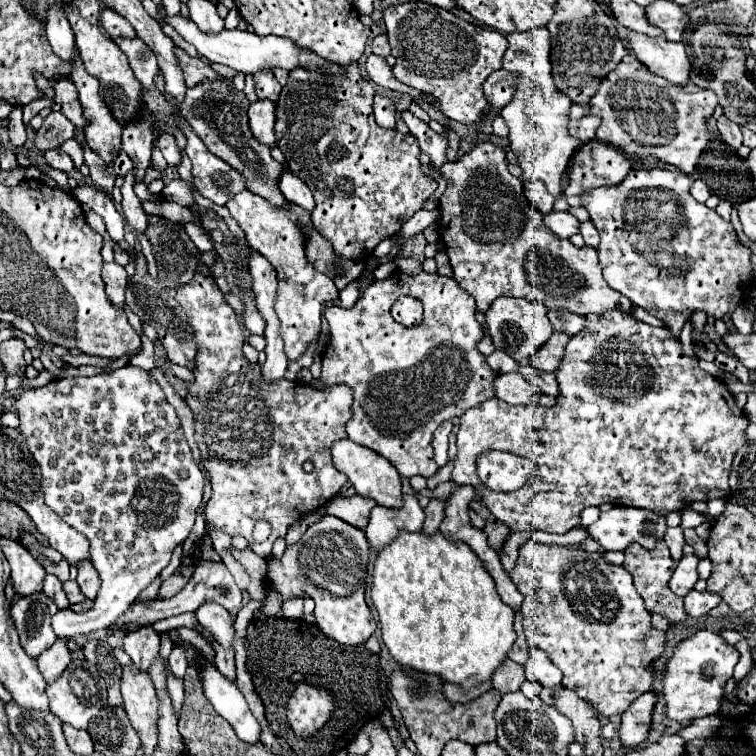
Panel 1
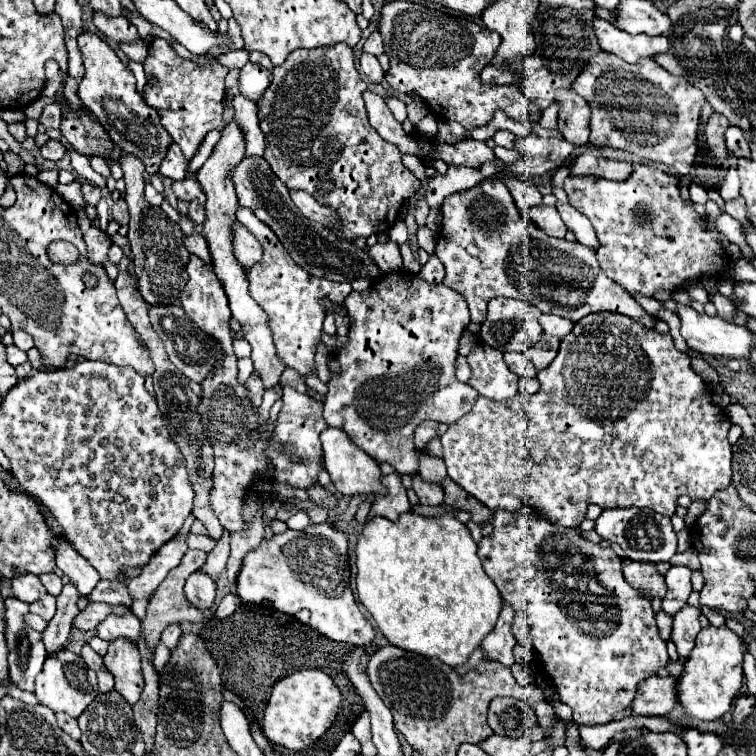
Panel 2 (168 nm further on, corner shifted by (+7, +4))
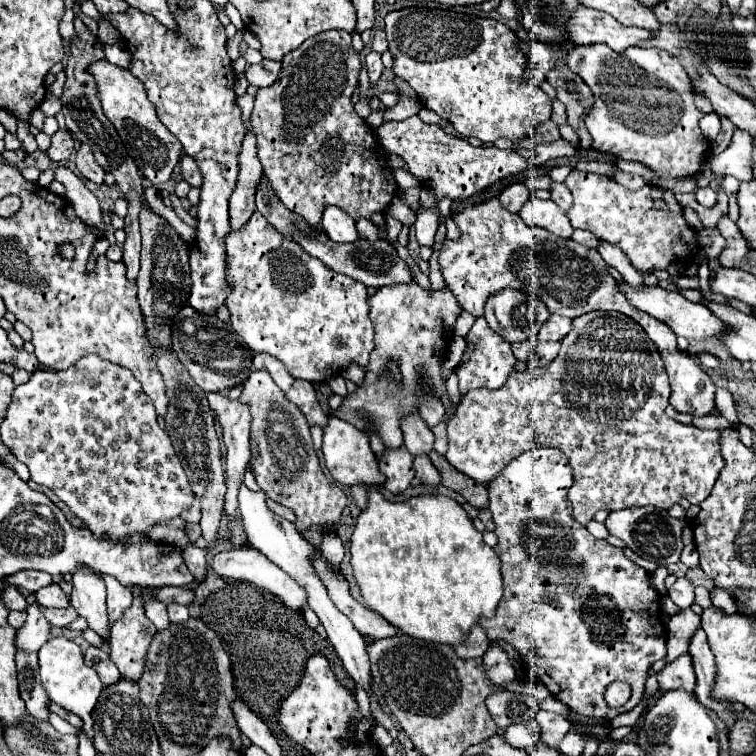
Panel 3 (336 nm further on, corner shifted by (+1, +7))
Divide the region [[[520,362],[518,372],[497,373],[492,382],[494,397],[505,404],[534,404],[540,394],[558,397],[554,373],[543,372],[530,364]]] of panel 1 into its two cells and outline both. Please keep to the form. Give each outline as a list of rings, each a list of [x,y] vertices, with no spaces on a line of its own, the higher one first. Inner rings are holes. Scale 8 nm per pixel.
[[[520,362],[518,372],[525,380],[536,386],[540,394],[558,397],[558,384],[554,373],[543,372],[530,364],[531,362]]]
[[[519,372],[497,373],[492,382],[494,397],[505,404],[534,404],[540,395],[536,386]]]

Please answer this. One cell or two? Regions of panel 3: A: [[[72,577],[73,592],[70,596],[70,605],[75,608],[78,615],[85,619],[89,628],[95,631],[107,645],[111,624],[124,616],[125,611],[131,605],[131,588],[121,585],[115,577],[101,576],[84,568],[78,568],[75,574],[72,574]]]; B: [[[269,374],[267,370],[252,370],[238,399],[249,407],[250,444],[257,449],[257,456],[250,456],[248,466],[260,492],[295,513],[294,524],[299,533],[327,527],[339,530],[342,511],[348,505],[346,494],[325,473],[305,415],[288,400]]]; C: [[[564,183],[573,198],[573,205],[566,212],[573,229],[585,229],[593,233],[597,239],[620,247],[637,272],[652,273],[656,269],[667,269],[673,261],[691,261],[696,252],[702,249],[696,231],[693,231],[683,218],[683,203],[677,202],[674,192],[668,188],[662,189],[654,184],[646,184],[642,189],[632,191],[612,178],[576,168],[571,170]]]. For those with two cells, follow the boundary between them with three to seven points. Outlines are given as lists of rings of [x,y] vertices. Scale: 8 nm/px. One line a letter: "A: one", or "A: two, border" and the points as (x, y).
A: two, border (102, 576), (105, 588), (107, 617), (110, 624)
B: one
C: one

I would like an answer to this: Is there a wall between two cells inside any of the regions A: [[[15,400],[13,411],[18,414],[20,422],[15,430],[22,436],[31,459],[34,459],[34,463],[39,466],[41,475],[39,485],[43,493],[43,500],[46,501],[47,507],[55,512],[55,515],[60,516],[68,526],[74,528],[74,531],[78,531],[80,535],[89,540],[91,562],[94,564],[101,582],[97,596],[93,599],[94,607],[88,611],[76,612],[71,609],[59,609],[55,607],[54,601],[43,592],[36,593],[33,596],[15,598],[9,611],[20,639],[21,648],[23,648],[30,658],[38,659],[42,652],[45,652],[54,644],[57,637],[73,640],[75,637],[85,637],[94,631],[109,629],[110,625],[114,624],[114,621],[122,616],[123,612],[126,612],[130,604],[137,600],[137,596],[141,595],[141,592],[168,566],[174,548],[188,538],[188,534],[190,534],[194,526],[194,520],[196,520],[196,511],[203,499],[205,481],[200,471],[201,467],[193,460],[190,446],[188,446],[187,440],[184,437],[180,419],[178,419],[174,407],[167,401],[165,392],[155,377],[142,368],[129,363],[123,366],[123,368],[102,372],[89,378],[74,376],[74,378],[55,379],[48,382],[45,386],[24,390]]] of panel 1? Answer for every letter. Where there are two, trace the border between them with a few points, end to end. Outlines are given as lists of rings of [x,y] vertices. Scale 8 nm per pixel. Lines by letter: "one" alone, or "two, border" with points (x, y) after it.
A: two, border (58, 608), (50, 618), (51, 629), (57, 636)

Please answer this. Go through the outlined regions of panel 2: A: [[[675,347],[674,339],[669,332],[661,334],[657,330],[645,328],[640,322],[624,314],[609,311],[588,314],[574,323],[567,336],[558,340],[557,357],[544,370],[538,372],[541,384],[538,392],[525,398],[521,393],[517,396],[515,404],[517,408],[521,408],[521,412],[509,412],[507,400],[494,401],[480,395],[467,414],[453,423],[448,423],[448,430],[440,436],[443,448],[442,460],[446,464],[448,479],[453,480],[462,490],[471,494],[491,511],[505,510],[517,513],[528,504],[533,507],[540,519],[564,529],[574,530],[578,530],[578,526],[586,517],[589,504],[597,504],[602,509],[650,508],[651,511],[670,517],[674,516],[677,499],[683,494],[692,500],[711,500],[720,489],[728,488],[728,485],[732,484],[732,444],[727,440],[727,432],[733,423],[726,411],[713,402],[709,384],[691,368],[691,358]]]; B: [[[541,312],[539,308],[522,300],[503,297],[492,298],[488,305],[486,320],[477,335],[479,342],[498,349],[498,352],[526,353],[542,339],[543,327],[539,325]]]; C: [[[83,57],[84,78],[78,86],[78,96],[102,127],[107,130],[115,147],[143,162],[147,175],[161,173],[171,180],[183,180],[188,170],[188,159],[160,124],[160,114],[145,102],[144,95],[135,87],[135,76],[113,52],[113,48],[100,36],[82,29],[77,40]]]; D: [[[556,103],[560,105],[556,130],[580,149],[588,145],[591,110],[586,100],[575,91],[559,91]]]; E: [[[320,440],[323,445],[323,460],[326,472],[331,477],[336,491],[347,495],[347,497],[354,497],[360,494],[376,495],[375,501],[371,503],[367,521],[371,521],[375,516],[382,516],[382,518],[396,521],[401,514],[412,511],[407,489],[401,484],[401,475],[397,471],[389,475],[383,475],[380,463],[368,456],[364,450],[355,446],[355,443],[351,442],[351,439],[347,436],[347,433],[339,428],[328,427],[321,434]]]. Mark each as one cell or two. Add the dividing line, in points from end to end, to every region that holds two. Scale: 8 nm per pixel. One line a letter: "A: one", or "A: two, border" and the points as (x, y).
A: one
B: one
C: two, border (171, 140), (166, 148), (164, 157), (160, 161), (158, 172)
D: one
E: two, border (383, 475), (381, 483), (387, 489), (387, 493), (376, 495)

